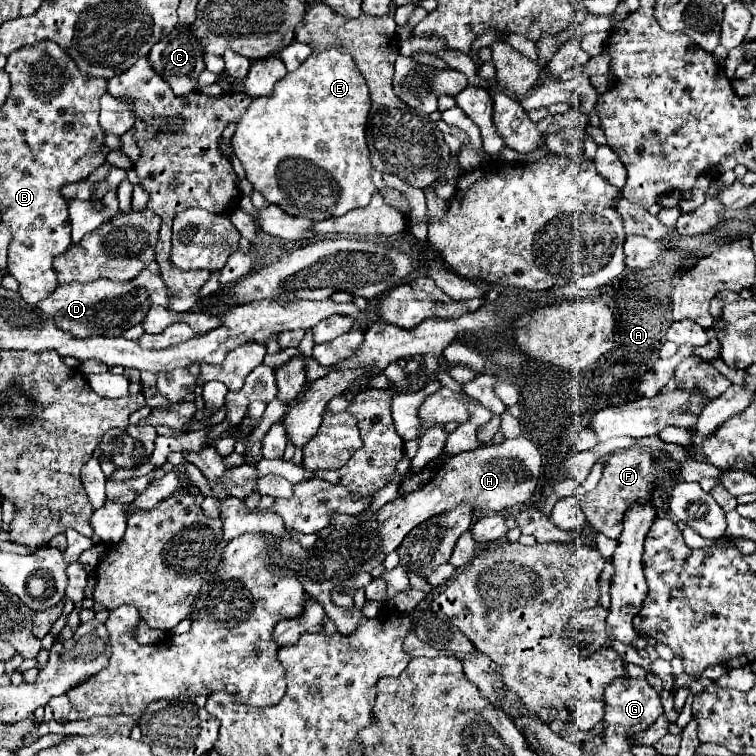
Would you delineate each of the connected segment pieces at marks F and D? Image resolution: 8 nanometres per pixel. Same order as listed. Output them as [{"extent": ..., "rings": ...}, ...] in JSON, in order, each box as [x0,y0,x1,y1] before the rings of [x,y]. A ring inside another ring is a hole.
[{"extent":[582,448,660,538],"rings":[[[630,448],[624,454],[610,456],[608,464],[604,466],[604,474],[602,474],[598,486],[592,492],[588,492],[582,502],[582,512],[588,520],[588,524],[610,538],[618,538],[622,532],[622,526],[618,526],[618,522],[622,522],[626,510],[630,506],[634,506],[634,502],[642,502],[642,498],[646,498],[646,494],[652,494],[658,480],[660,480],[658,466],[654,464],[652,450]]]},{"extent":[38,270,170,338],"rings":[[[142,270],[142,274],[138,274],[130,282],[110,282],[104,278],[88,284],[72,282],[70,286],[58,286],[54,294],[50,294],[46,300],[38,304],[38,308],[44,314],[54,316],[58,326],[62,326],[62,330],[70,330],[74,336],[86,338],[90,334],[120,336],[124,328],[128,330],[144,320],[150,304],[160,304],[166,308],[168,302],[170,302],[170,290],[162,282],[162,278],[150,274],[148,270]]]}]

